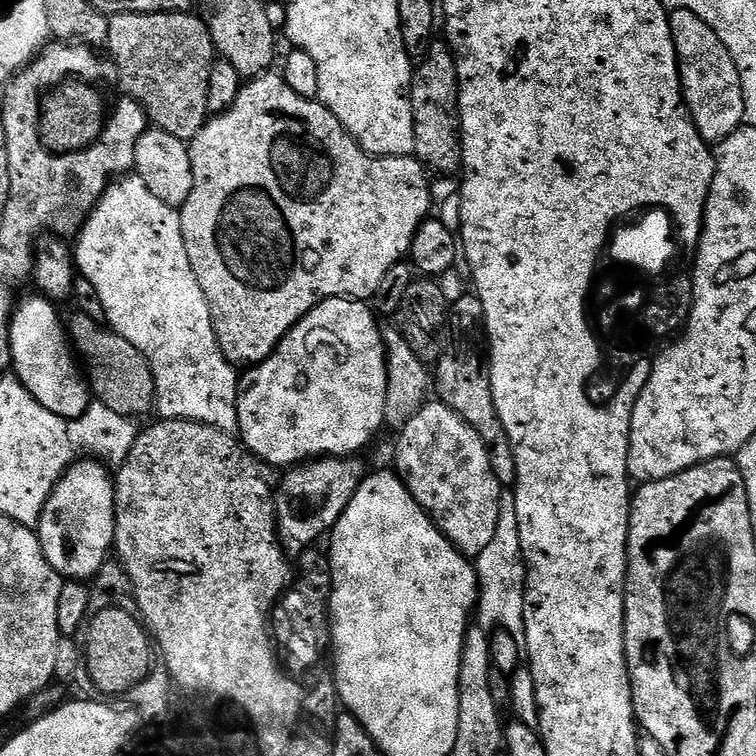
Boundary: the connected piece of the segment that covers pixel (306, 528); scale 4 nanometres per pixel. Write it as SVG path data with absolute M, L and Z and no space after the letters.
M316 458L281 475L284 477L280 480L278 496L282 502L276 506L276 530L289 557L299 558L315 545L312 544L315 540L323 536L325 539L331 533L346 506L350 506L350 498L354 498L365 475L366 469L360 458Z

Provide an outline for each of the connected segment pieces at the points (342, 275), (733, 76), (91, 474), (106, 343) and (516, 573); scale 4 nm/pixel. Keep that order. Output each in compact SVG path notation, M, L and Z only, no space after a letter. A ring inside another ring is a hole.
M272 75L249 79L241 87L234 106L226 112L213 115L203 130L190 141L188 153L192 159L194 186L190 190L190 198L186 198L186 202L178 209L186 254L190 258L194 278L198 278L202 294L206 294L218 346L229 363L240 370L261 364L284 341L288 331L322 301L339 296L347 296L349 300L371 301L378 286L382 286L382 278L386 278L390 269L411 253L414 234L429 219L431 212L428 211L432 208L429 177L419 160L412 156L372 156L369 152L363 152L356 139L344 129L342 122L338 122L338 118L334 118L331 110L319 99L307 100L294 94L283 75Z
M675 9L669 15L670 30L676 47L676 61L680 67L680 91L688 107L694 126L709 146L723 145L724 140L745 123L744 92L746 86L740 77L730 50L722 46L718 34L690 10Z
M81 458L65 472L54 486L50 498L40 515L38 535L40 545L46 554L46 562L68 582L88 582L100 571L109 559L110 549L116 538L116 485L109 469L95 458Z
M81 314L74 316L72 324L70 320L70 340L78 353L79 359L82 361L83 367L86 369L86 379L91 391L94 393L95 399L97 396L100 399L97 401L103 407L114 410L114 414L119 416L140 418L143 412L149 411L151 413L156 403L156 383L146 358L134 345L126 342L126 338L122 338L117 332L112 331L111 328L103 324L96 324L90 318Z
M512 490L501 491L498 510L498 530L482 554L475 557L476 581L480 584L478 597L478 620L485 629L499 626L522 646L526 642L526 622L524 621L524 555L522 538L518 534L518 514L516 513L516 493Z

